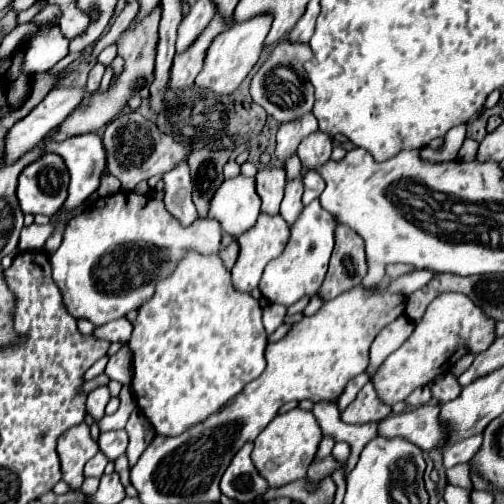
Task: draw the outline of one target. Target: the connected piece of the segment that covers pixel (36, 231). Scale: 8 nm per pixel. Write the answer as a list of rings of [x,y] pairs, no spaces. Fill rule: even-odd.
[[[29,225],[21,229],[21,237],[19,237],[19,251],[41,251],[47,237],[53,233],[53,225]]]

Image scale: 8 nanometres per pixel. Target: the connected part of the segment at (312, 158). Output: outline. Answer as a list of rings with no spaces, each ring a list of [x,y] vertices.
[[[319,131],[319,133],[311,133],[311,137],[305,137],[299,143],[297,155],[299,155],[303,167],[315,169],[315,167],[319,167],[319,165],[329,161],[331,149],[333,149],[331,137],[327,133],[323,133],[323,131]]]

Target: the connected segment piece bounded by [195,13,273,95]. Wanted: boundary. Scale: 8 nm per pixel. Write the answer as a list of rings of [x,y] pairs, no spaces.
[[[263,13],[263,15],[251,17],[245,23],[235,23],[229,31],[221,33],[213,41],[213,45],[209,47],[207,57],[205,57],[205,67],[197,75],[195,83],[199,87],[205,87],[205,89],[209,89],[213,93],[219,93],[219,95],[233,93],[241,85],[241,81],[247,77],[247,73],[253,69],[253,65],[257,63],[257,59],[259,59],[259,55],[263,51],[263,41],[265,41],[265,37],[269,33],[271,21],[273,21],[273,15]]]

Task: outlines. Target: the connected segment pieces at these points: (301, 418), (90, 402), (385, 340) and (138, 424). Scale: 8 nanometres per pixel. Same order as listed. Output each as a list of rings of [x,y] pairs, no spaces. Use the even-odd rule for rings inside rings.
[[[291,409],[283,415],[277,415],[265,429],[263,433],[255,439],[253,445],[253,465],[257,467],[259,475],[267,479],[269,487],[283,487],[287,483],[293,483],[297,479],[303,479],[307,473],[307,467],[311,465],[317,447],[323,439],[321,427],[311,411],[303,409]]]
[[[99,387],[95,391],[89,393],[87,397],[87,413],[91,417],[103,417],[105,415],[105,405],[109,401],[109,389],[107,387]]]
[[[399,317],[397,321],[389,323],[373,341],[371,351],[369,351],[369,365],[365,369],[365,373],[369,377],[373,377],[373,373],[377,371],[377,367],[383,363],[383,359],[387,355],[391,355],[397,347],[401,347],[405,343],[405,339],[413,333],[413,323],[407,317]]]
[[[135,409],[133,415],[129,417],[125,431],[129,435],[127,457],[129,457],[129,465],[133,467],[135,461],[141,457],[141,453],[147,449],[147,445],[155,439],[155,431],[151,429],[151,425],[147,423],[147,419],[141,415],[139,409]]]

